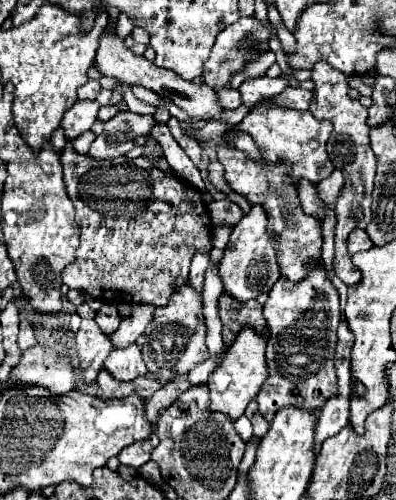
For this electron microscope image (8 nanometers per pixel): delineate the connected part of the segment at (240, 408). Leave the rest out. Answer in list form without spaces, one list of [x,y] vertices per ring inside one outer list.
[[[249,325],[239,331],[237,339],[229,345],[225,359],[221,361],[221,365],[217,365],[209,377],[207,385],[211,389],[211,403],[209,403],[211,411],[227,413],[233,421],[243,415],[247,403],[253,397],[257,397],[261,385],[265,383],[265,379],[269,375],[265,349],[267,349],[267,335],[257,333]]]

